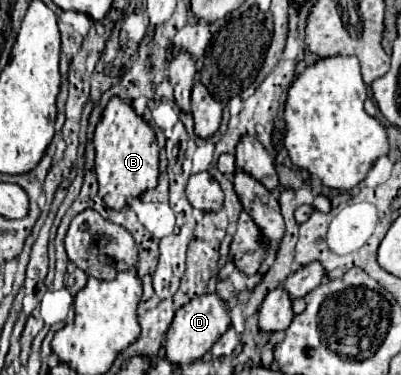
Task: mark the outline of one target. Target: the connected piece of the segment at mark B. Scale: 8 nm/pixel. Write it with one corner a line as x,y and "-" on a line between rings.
113,97
97,123
95,135
95,173
99,179
99,197
111,209
123,209
131,197
141,195
157,185
159,175
159,145
149,123
121,97

